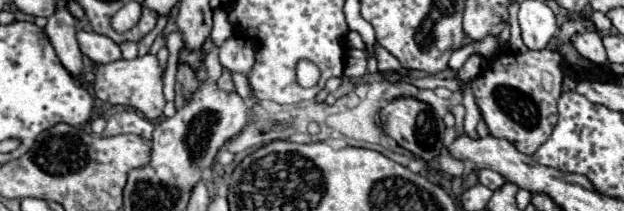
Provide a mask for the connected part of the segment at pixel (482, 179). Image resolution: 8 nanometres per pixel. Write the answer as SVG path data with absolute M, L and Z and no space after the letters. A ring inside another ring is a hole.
M478 169L478 183L482 183L488 189L496 191L498 187L502 187L506 183L506 179L500 173L492 171L492 169Z

